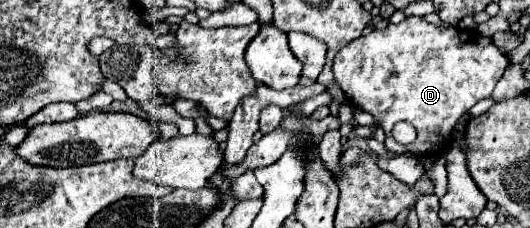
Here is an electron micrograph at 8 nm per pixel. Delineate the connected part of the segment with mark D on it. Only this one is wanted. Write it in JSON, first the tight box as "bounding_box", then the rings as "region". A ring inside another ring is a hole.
{"bounding_box":[333,17,509,155],"region":[[[407,17],[403,23],[393,25],[389,23],[383,31],[371,31],[361,39],[349,43],[337,55],[333,63],[335,79],[339,81],[347,99],[371,113],[385,131],[385,149],[393,155],[441,155],[449,145],[451,131],[455,129],[457,121],[481,99],[491,97],[497,81],[501,79],[503,71],[507,69],[509,61],[507,55],[501,53],[489,37],[479,35],[477,31],[461,31],[457,27],[437,27],[427,23],[423,17]],[[397,121],[409,121],[415,131],[417,139],[409,145],[401,145],[393,139],[391,129]]]}

